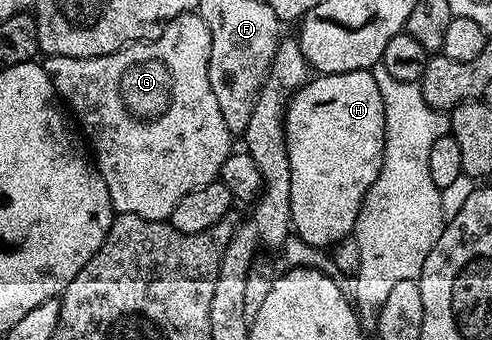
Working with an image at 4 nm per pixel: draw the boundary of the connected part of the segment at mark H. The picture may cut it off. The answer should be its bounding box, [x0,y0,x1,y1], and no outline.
[283,70,385,247]

